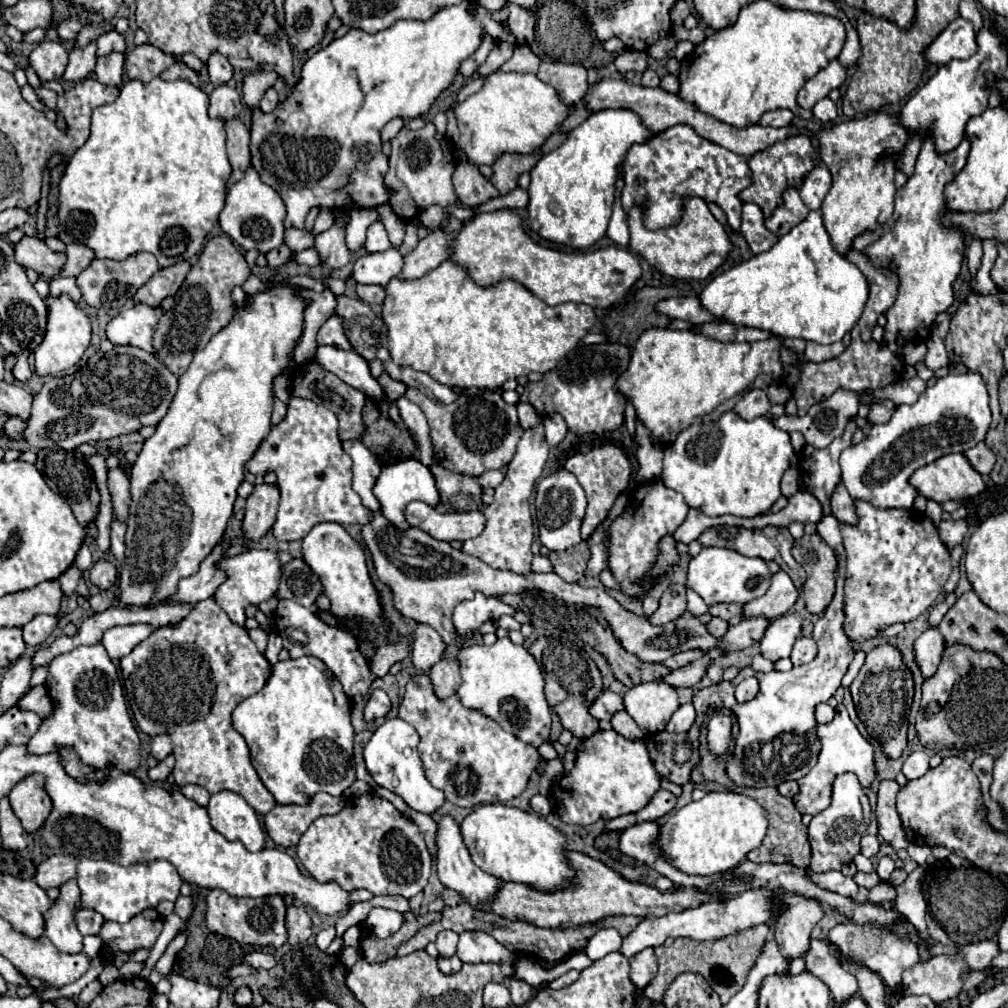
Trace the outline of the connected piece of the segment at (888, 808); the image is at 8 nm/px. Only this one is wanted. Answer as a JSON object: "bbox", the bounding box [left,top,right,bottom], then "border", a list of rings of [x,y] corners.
{"bbox":[876,781,908,849],"border":[[[882,781],[880,791],[878,791],[878,807],[876,807],[876,817],[878,817],[878,827],[880,827],[880,837],[888,841],[894,849],[906,849],[908,839],[900,821],[900,815],[896,811],[896,795],[898,795],[898,783],[896,781]]]}

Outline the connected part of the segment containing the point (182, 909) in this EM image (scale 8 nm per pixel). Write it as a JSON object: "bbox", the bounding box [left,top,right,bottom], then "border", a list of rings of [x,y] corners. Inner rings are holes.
{"bbox":[174,895,192,921],"border":[[[180,895],[180,897],[176,899],[174,913],[186,921],[186,919],[190,917],[190,913],[192,913],[192,897],[184,897],[184,895]]]}

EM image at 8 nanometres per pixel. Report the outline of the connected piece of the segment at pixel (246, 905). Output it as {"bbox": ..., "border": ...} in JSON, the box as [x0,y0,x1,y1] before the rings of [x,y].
{"bbox":[206,889,288,949],"border":[[[212,889],[206,901],[208,901],[206,925],[214,933],[236,939],[240,945],[272,945],[276,949],[288,941],[288,933],[284,927],[286,905],[280,895],[270,895],[260,899],[252,899],[252,897],[238,899],[222,889]]]}

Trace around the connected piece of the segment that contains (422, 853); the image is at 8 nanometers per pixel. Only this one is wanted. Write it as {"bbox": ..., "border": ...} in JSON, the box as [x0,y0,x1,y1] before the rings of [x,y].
{"bbox":[298,793,432,899],"border":[[[376,793],[360,795],[356,799],[346,801],[344,809],[336,815],[318,817],[300,837],[298,859],[308,869],[308,873],[320,883],[336,881],[344,891],[366,889],[374,895],[402,895],[406,899],[412,899],[414,895],[422,893],[432,871],[432,857],[426,849],[418,825],[408,821],[390,801],[378,797]]]}

